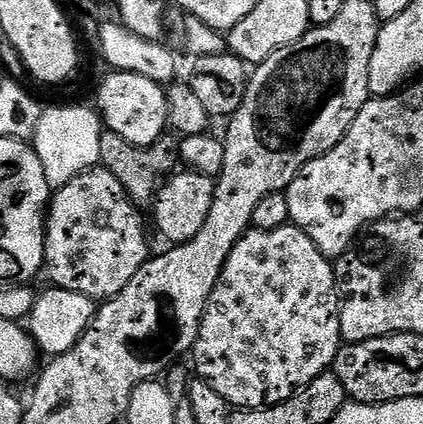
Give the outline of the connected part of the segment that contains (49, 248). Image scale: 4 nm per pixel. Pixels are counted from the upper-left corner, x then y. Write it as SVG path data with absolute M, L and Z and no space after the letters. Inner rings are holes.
M102 166L82 172L64 188L58 189L52 195L45 213L43 259L45 272L51 275L50 283L57 288L85 294L96 302L112 300L121 290L125 290L125 286L129 286L129 278L141 270L153 252L147 241L147 224L139 212L142 212L140 205L131 201L125 186L121 186L121 182L117 182L117 178L113 178L113 174Z

